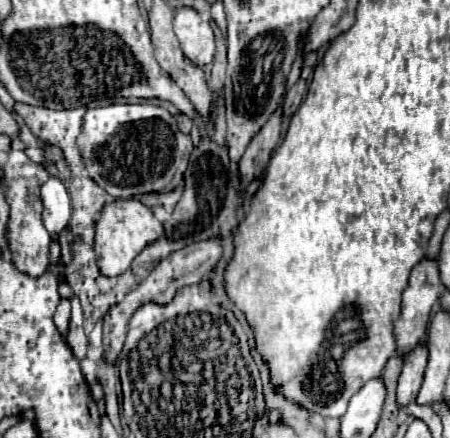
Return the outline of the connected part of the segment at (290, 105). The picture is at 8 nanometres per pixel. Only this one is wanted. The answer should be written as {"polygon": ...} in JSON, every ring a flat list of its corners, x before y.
{"polygon":[[298,79,298,83,286,93,286,101,284,101,284,115,292,115,298,107,300,107,300,103,302,103,302,97,304,97,304,93,306,93,306,81,304,79]]}

